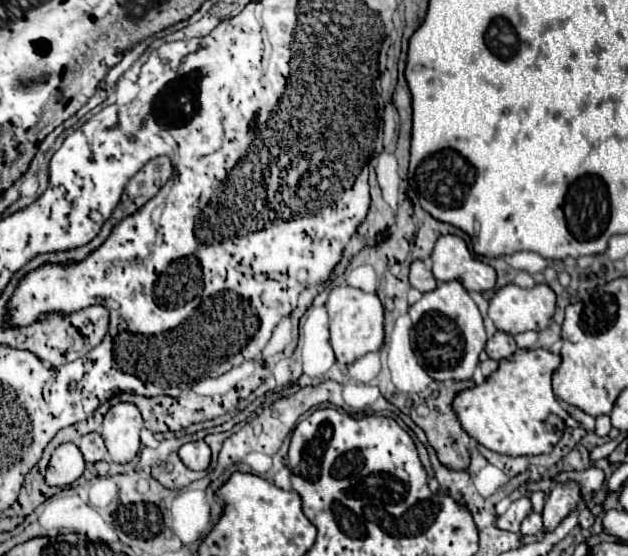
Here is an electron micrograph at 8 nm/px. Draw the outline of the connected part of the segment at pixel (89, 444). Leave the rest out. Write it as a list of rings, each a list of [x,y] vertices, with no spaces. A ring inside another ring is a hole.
[[[89,432],[85,434],[79,442],[77,442],[79,450],[83,452],[87,462],[99,462],[99,460],[107,460],[107,448],[103,442],[103,436],[97,432]]]

